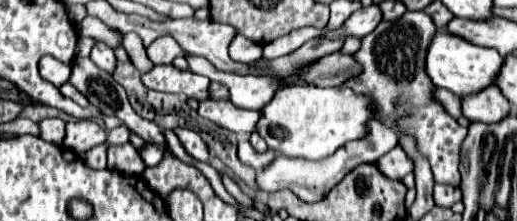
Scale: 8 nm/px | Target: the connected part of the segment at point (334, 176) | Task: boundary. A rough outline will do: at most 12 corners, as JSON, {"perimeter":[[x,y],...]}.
{"perimeter":[[373,121],[365,141],[311,161],[277,157],[257,175],[267,193],[289,189],[317,203],[355,167],[397,145]]}

